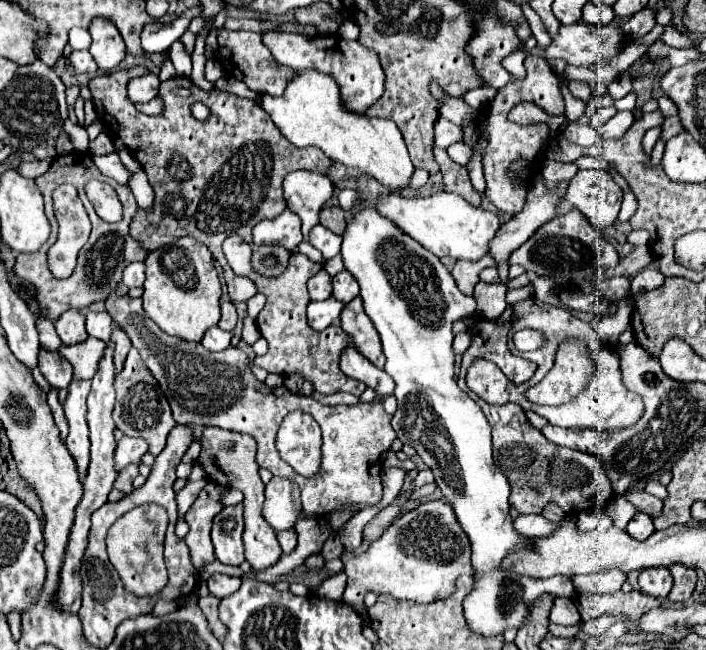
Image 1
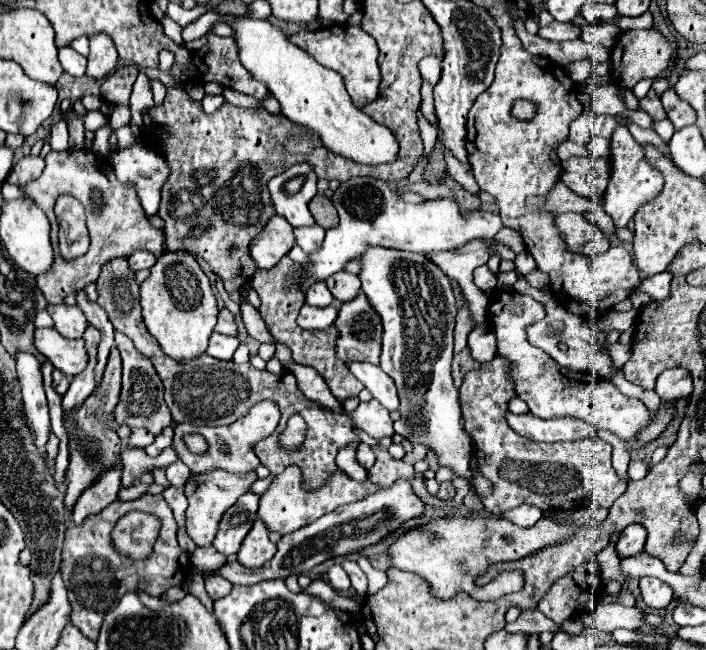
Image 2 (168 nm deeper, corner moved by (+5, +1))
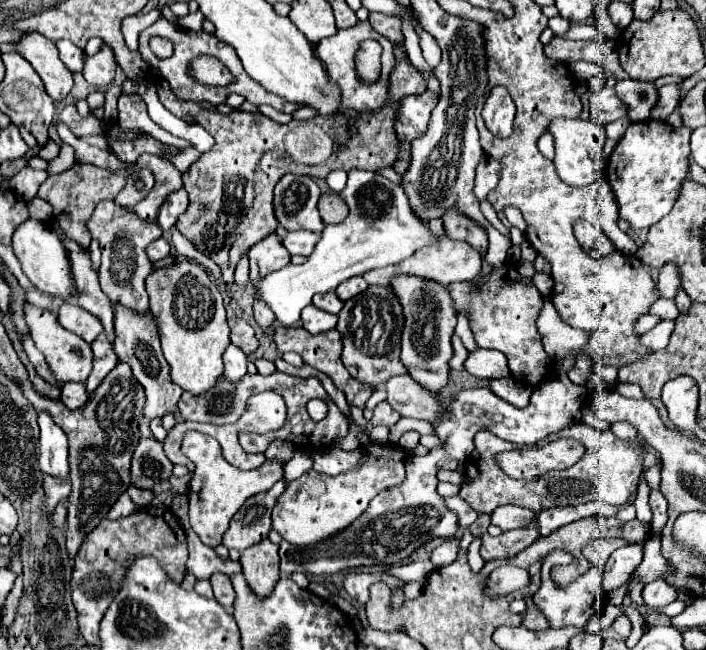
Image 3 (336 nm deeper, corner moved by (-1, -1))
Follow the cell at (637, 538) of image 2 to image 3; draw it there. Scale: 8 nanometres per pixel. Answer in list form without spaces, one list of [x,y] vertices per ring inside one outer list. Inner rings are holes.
[[[629,544],[619,550],[615,550],[605,568],[603,568],[603,590],[611,592],[623,584],[627,584],[633,578],[633,572],[643,560],[643,544]]]

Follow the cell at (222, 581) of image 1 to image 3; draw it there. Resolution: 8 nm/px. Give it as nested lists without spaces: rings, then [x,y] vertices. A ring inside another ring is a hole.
[[[217,572],[217,574],[211,576],[211,584],[213,584],[215,600],[217,600],[223,608],[231,610],[231,608],[233,608],[233,600],[235,600],[235,590],[233,590],[233,586],[231,586],[229,576]]]

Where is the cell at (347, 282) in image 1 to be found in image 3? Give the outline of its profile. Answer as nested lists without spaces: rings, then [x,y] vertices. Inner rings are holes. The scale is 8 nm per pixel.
[[[353,276],[345,282],[341,282],[341,286],[337,286],[335,292],[341,300],[349,300],[349,298],[353,298],[355,294],[359,294],[363,290],[367,290],[367,282],[363,280],[363,276]]]

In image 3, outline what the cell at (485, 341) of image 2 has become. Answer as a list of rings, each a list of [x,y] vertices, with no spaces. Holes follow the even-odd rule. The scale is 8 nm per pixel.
[[[477,348],[469,354],[465,362],[465,370],[475,378],[505,378],[509,376],[507,358],[497,350]]]

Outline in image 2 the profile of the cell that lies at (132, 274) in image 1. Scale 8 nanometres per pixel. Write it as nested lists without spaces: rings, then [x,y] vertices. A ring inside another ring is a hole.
[[[141,250],[141,252],[135,252],[135,254],[129,256],[129,268],[131,268],[133,272],[143,270],[143,268],[151,268],[151,266],[155,264],[155,260],[157,260],[157,256],[153,256],[151,252]]]

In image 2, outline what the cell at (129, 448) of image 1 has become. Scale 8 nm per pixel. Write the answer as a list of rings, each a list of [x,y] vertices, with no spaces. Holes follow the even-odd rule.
[[[135,428],[131,432],[131,438],[129,438],[129,446],[131,448],[145,448],[147,444],[151,444],[155,440],[153,434],[149,434],[145,428]]]

